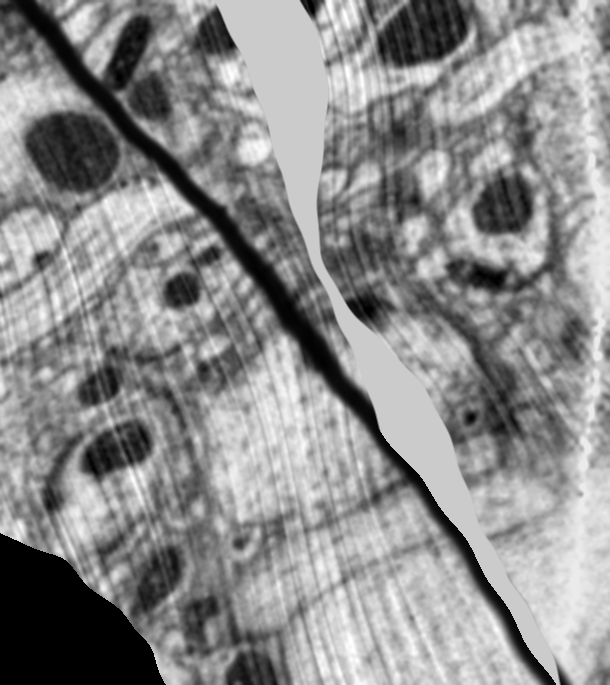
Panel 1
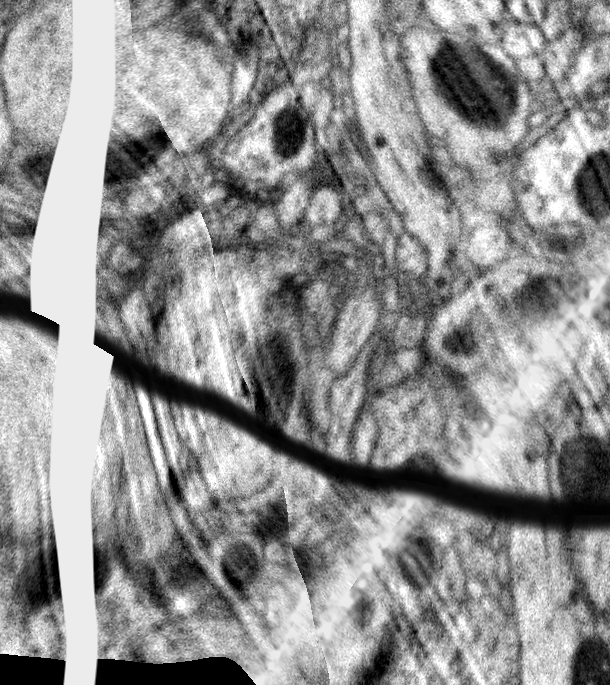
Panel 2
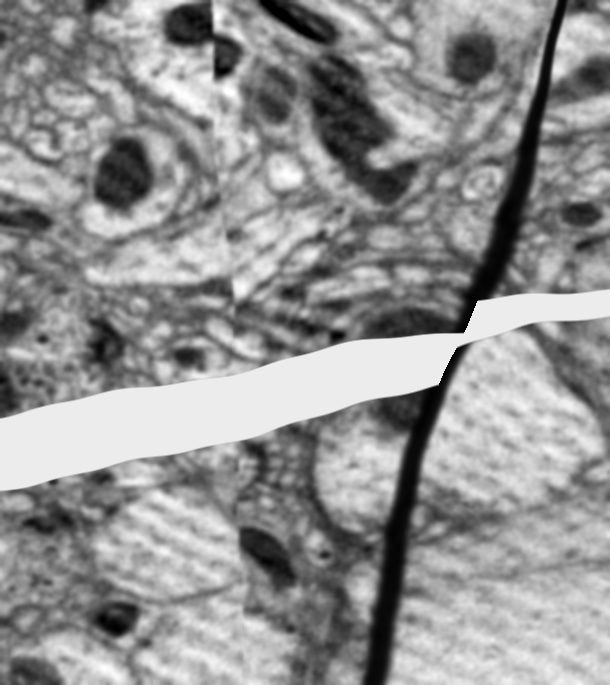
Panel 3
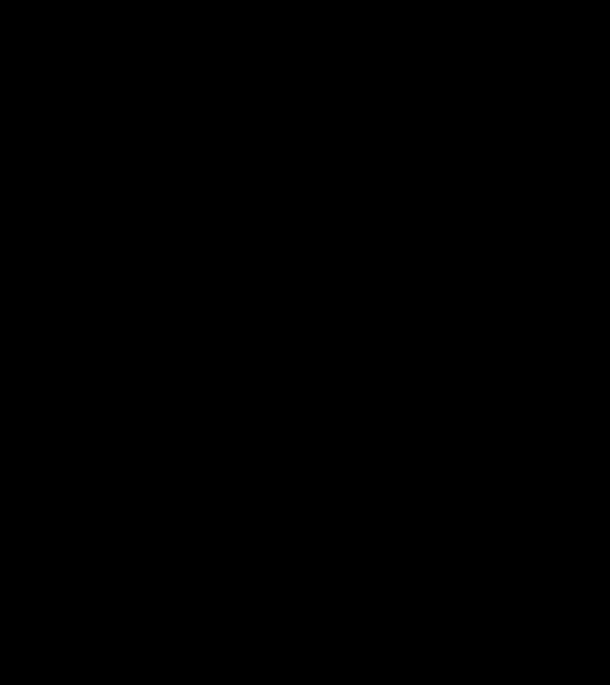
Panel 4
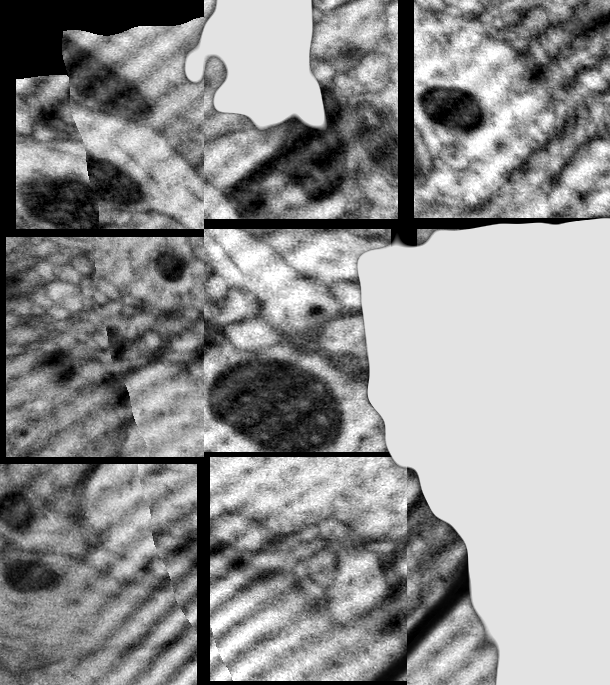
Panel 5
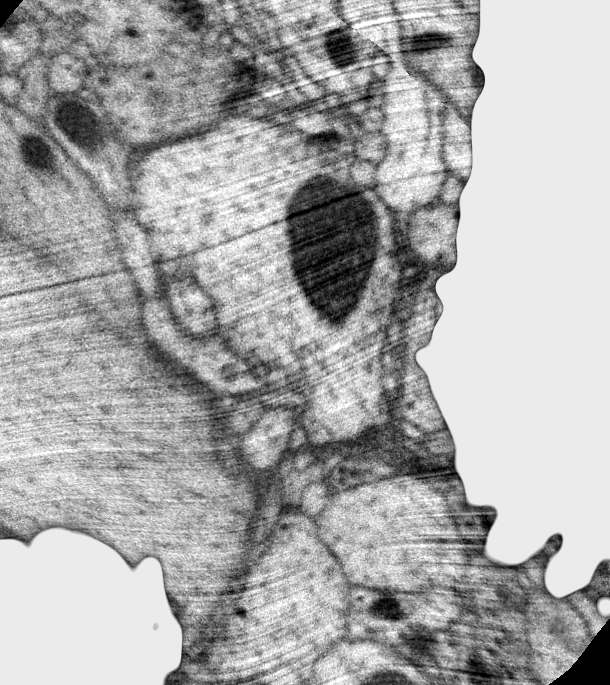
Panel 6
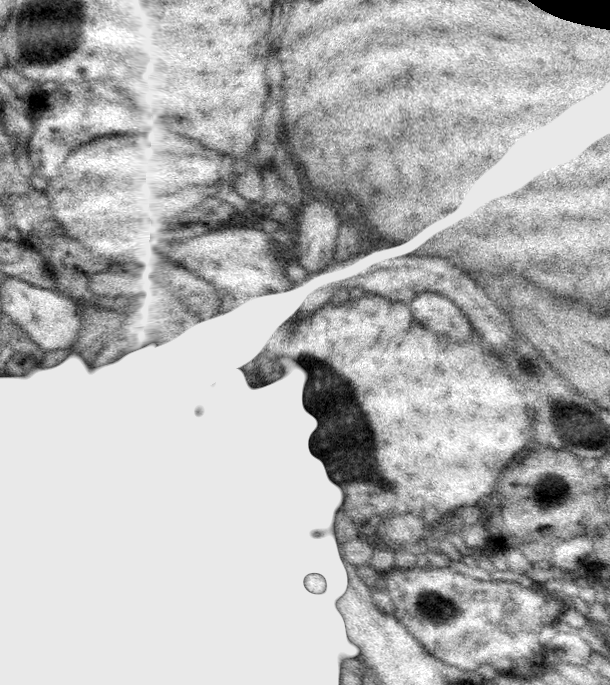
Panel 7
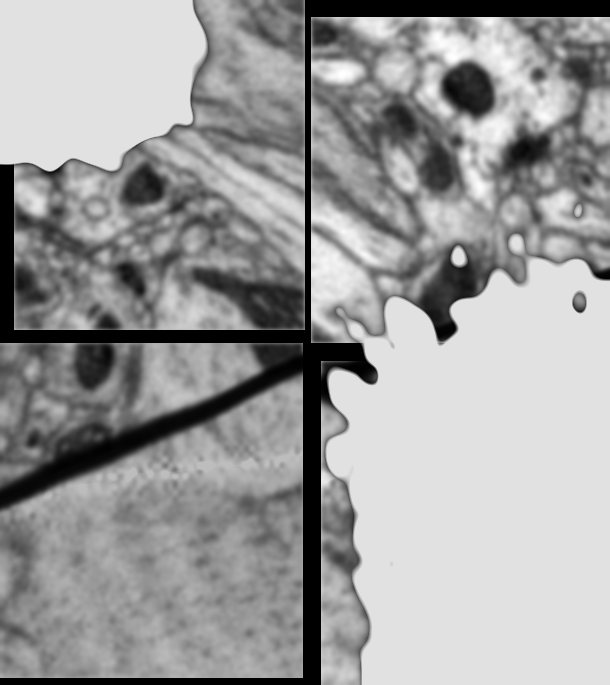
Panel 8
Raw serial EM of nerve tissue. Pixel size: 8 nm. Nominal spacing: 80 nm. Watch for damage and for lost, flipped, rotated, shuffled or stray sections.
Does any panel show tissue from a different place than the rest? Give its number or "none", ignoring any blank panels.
none

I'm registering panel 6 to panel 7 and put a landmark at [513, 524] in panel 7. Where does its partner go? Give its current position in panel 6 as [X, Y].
[224, 83]

